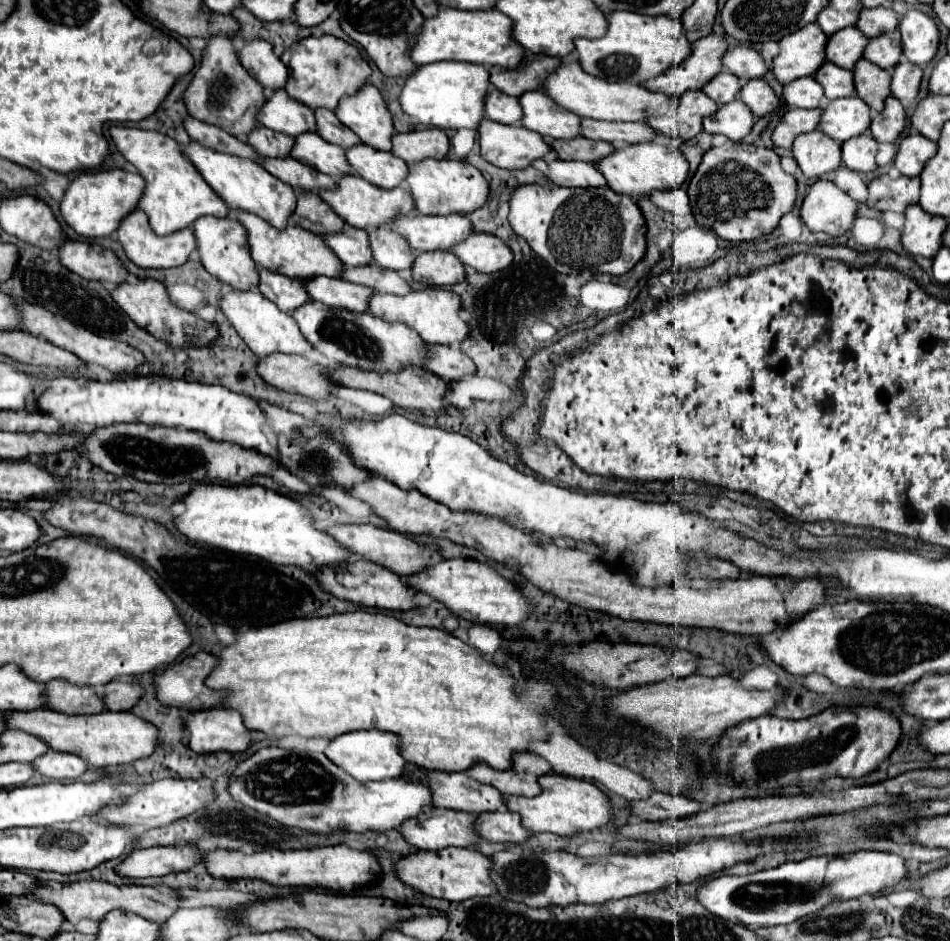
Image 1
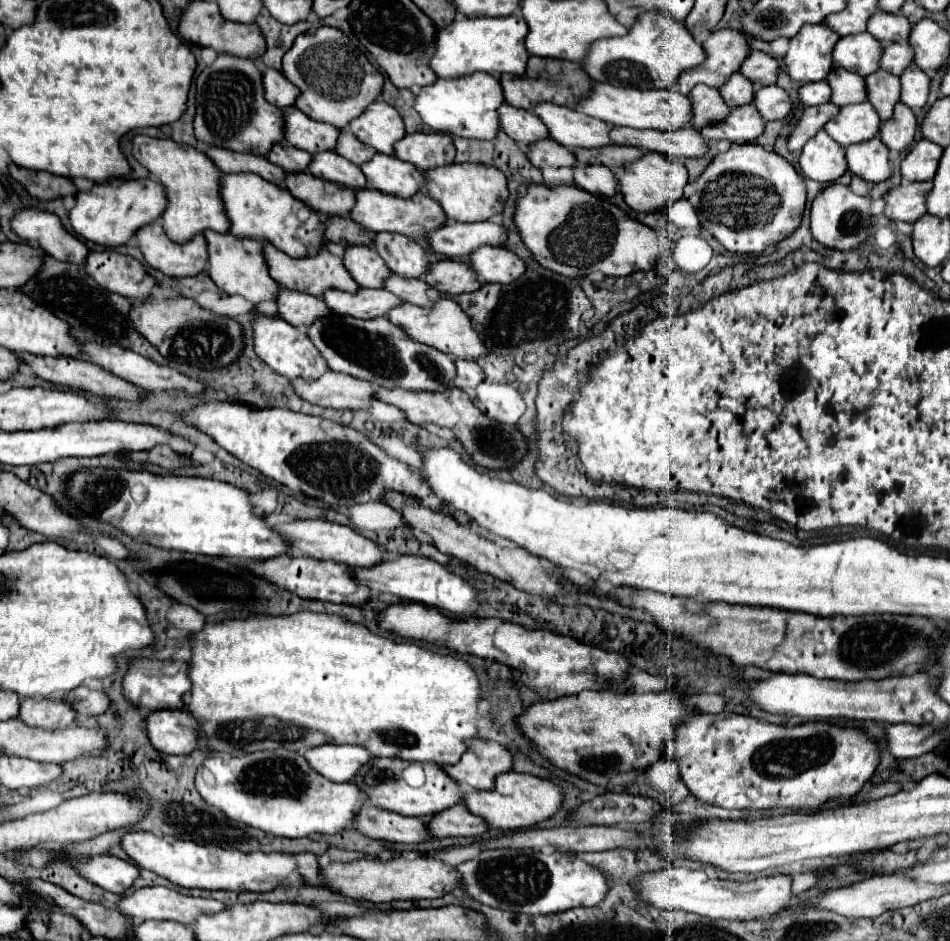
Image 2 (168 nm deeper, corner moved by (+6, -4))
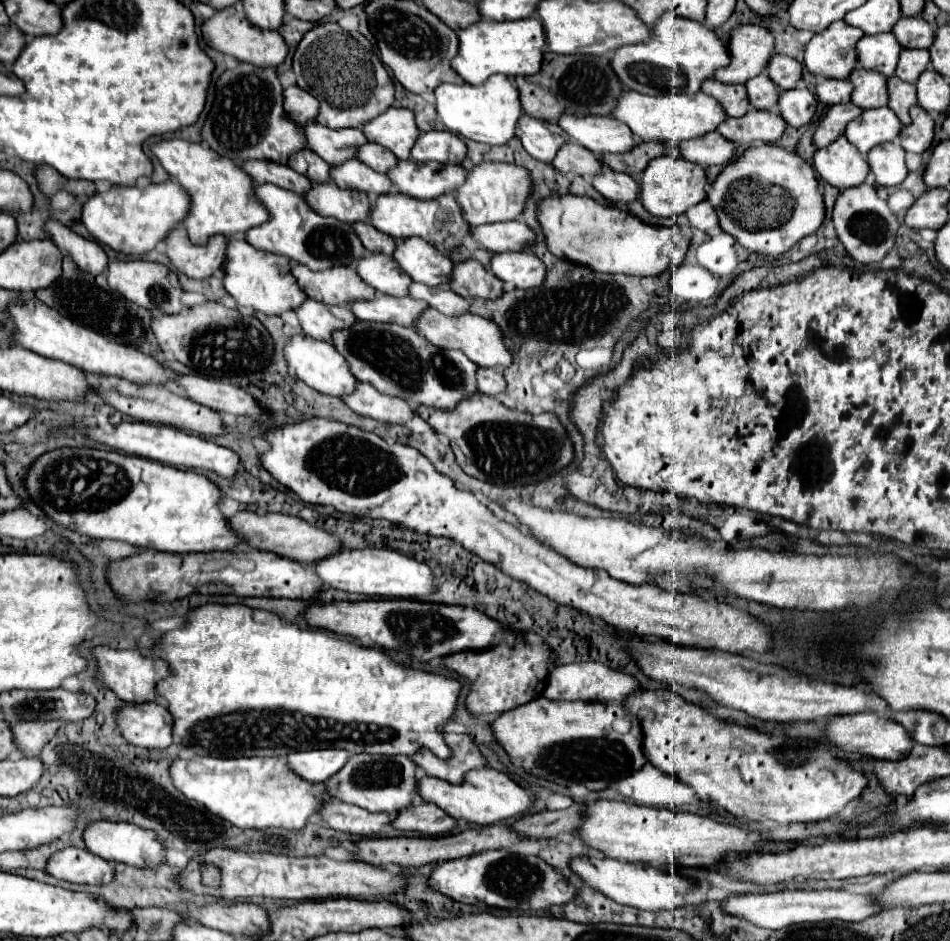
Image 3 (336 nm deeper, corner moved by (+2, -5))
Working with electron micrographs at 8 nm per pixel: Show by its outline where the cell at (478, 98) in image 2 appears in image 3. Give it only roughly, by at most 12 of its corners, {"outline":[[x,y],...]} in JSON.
{"outline":[[503,74],[479,86],[441,84],[441,124],[463,138],[505,144],[521,116]]}

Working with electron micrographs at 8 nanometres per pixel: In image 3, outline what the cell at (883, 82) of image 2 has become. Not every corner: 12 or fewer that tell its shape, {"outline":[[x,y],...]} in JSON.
{"outline":[[887,78],[889,108],[901,124],[909,124],[915,104],[915,86]]}

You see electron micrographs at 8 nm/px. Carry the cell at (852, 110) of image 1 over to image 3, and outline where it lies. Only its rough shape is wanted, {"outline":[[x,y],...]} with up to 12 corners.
{"outline":[[887,106],[847,124],[845,138],[865,156],[895,140],[901,124]]}

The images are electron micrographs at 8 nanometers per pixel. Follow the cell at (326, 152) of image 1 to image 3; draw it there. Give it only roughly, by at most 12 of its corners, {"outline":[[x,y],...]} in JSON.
{"outline":[[357,158],[331,166],[339,188],[387,194],[385,174]]}

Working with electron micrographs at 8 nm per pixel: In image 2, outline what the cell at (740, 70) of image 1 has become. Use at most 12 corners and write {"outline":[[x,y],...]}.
{"outline":[[751,51],[741,73],[759,87],[773,85],[779,61]]}

